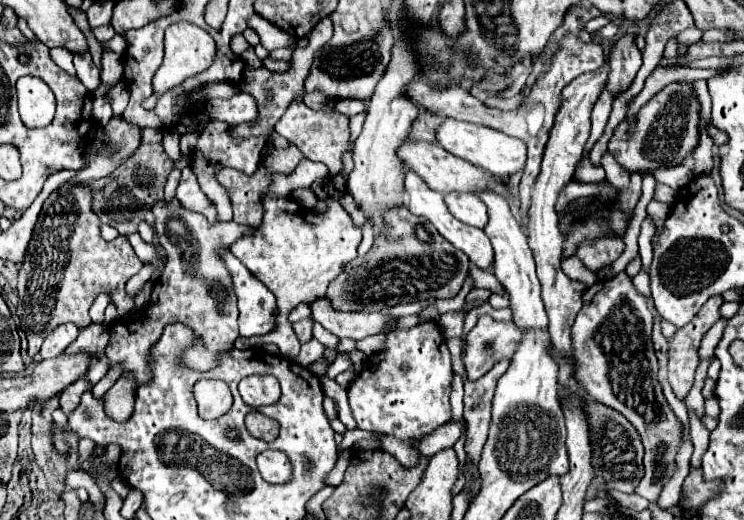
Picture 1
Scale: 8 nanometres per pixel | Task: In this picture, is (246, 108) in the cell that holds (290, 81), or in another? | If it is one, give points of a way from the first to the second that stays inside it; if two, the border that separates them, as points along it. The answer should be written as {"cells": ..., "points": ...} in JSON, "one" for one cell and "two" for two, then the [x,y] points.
{"cells":"two","points":[[233,126],[256,121],[260,115],[259,107],[253,96],[240,91]]}

